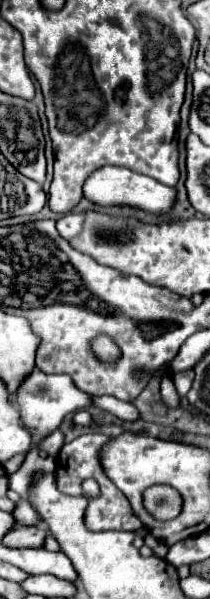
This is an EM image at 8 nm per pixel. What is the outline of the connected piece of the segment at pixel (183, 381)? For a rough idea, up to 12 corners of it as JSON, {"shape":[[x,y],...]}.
{"shape":[[193,370],[179,374],[179,396],[183,398],[193,382]]}

